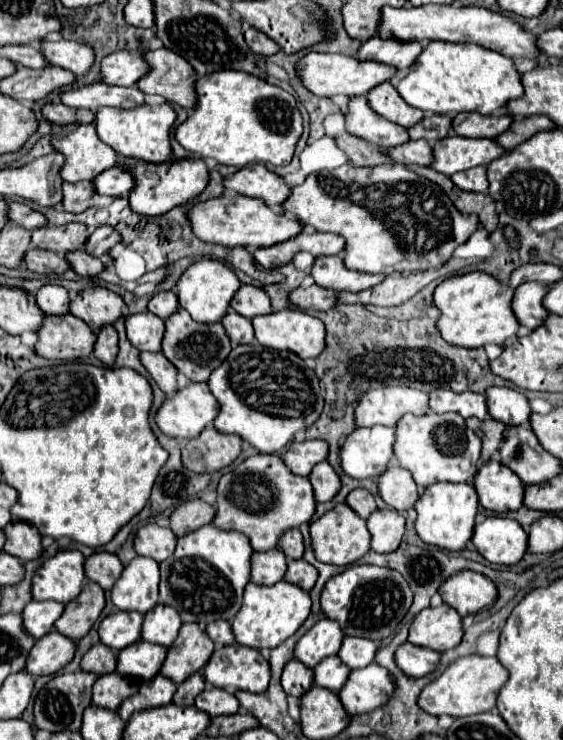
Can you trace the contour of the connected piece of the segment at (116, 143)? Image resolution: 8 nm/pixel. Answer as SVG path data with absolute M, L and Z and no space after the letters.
M168 102L152 106L136 106L134 110L114 110L108 106L102 106L102 110L96 110L96 130L102 142L112 146L118 154L144 160L144 162L166 162L172 156L170 150L170 128L176 120L176 112Z

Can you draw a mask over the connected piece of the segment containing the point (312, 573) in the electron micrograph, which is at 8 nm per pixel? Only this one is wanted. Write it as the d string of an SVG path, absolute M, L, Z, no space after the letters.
M288 560L288 572L286 572L284 580L310 592L318 580L318 570L312 564L308 564L306 560Z

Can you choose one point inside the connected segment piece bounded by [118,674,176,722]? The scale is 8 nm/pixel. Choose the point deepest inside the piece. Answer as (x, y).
(159, 691)

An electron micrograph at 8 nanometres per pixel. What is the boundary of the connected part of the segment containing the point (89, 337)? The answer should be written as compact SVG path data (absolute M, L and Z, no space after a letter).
M74 314L44 316L44 322L36 334L36 352L50 360L72 362L88 358L96 342L96 334Z

